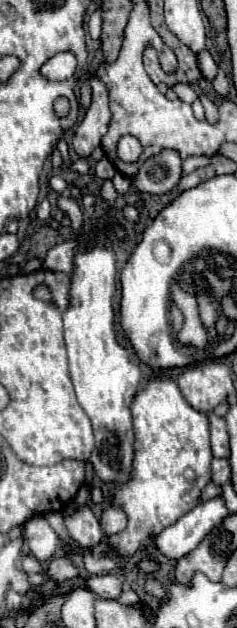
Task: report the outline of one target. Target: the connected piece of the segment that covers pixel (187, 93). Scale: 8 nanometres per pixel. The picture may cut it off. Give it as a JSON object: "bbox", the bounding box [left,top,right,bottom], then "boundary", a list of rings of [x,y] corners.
{"bbox":[172,83,198,103],"boundary":[[[178,83],[178,85],[174,85],[172,87],[174,91],[176,91],[176,95],[182,99],[182,101],[186,101],[186,103],[194,103],[196,99],[198,99],[198,95],[196,95],[196,91],[190,87],[190,85],[184,85],[184,83]]]}

